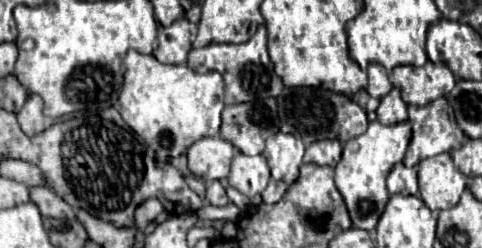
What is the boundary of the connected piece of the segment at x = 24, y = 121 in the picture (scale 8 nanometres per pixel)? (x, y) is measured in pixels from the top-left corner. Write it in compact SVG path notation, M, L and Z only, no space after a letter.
M31 94L25 102L25 106L17 112L17 120L21 124L21 130L27 136L37 136L39 132L45 130L45 116L43 116L43 104L41 104L41 96Z

